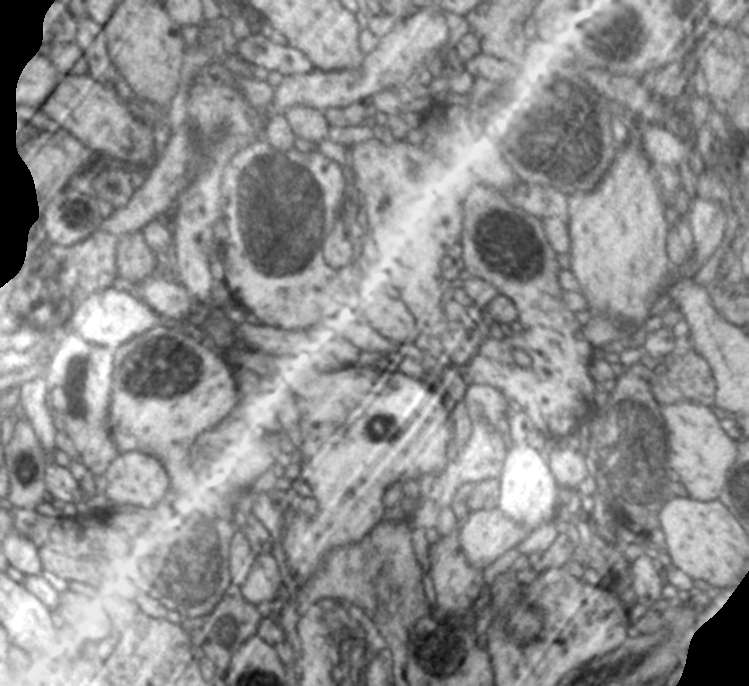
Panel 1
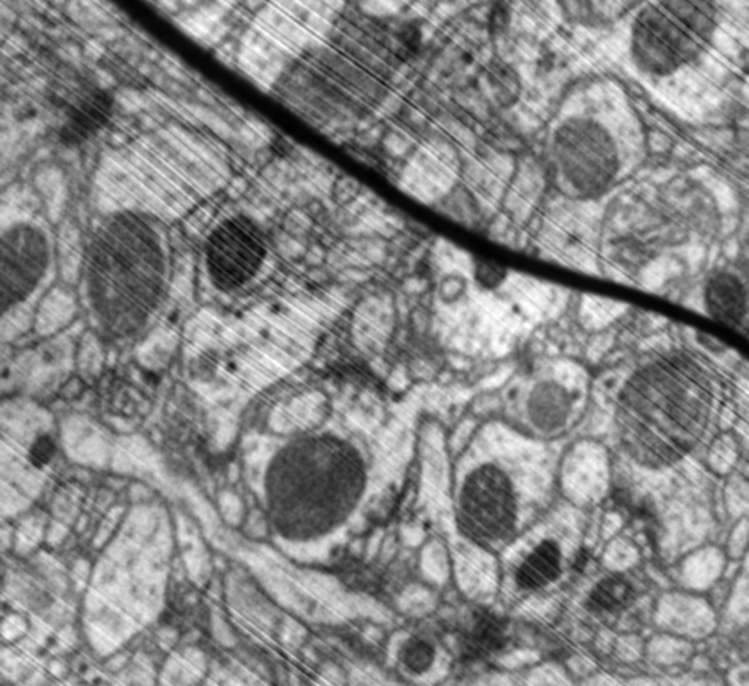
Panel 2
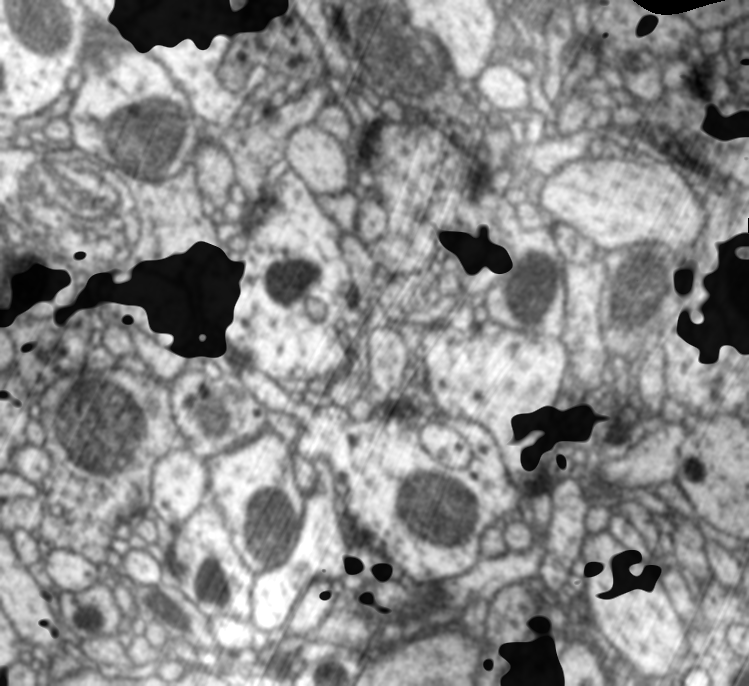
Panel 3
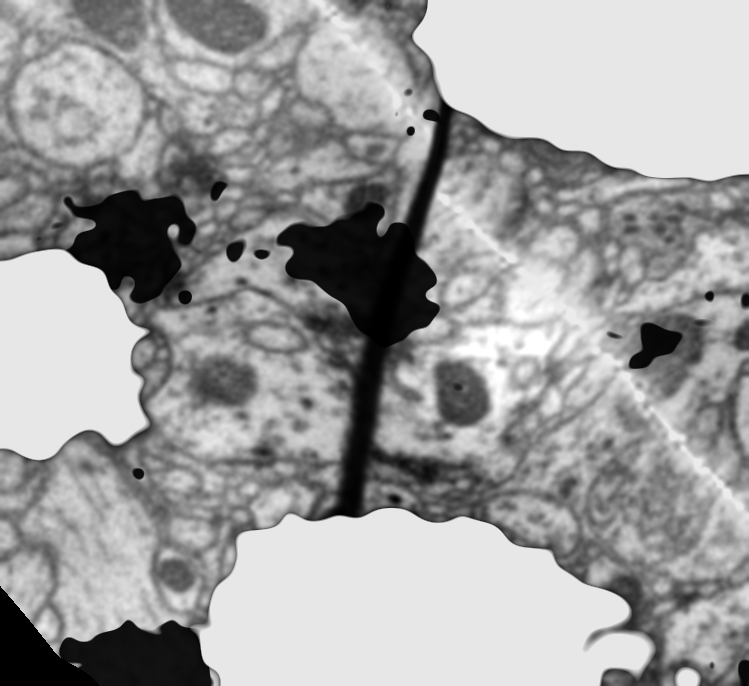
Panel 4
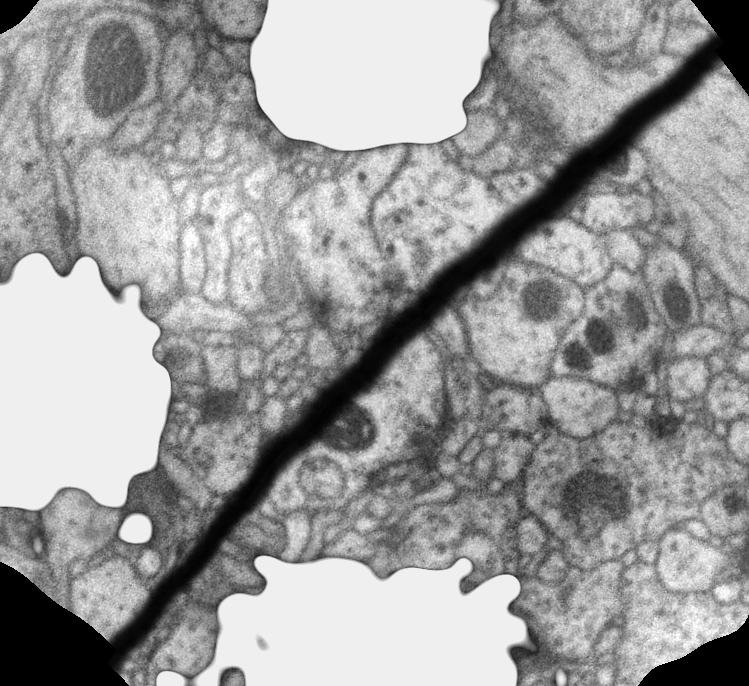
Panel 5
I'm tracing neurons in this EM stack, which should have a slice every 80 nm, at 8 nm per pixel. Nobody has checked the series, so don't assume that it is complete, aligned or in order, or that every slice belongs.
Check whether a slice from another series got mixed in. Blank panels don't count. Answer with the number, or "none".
none

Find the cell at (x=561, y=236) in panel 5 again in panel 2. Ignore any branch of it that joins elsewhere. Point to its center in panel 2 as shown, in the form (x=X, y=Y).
(x=477, y=571)

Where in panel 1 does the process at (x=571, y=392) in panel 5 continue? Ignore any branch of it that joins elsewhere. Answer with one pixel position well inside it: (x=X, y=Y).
(x=134, y=480)

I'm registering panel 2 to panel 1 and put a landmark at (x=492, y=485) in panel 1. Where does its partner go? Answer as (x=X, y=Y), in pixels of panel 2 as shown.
(x=452, y=198)

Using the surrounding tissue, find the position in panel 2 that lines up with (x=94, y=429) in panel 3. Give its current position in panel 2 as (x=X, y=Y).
(x=667, y=413)

